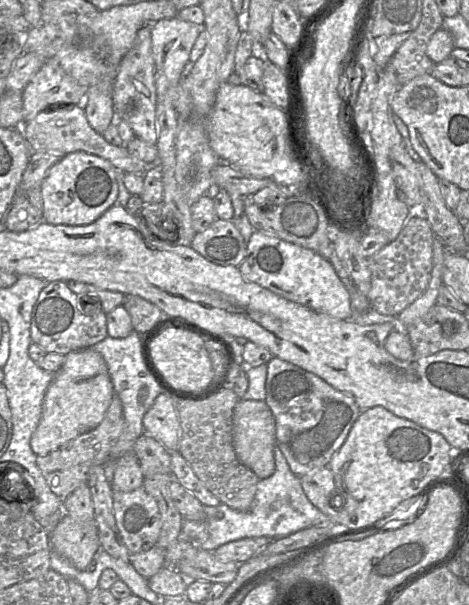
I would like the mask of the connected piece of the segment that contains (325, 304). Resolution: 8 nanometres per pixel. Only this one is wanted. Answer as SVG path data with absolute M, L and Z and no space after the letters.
M259 230L252 233L238 269L245 280L314 311L339 320L349 320L354 312L349 292L328 260L310 249L268 233Z

